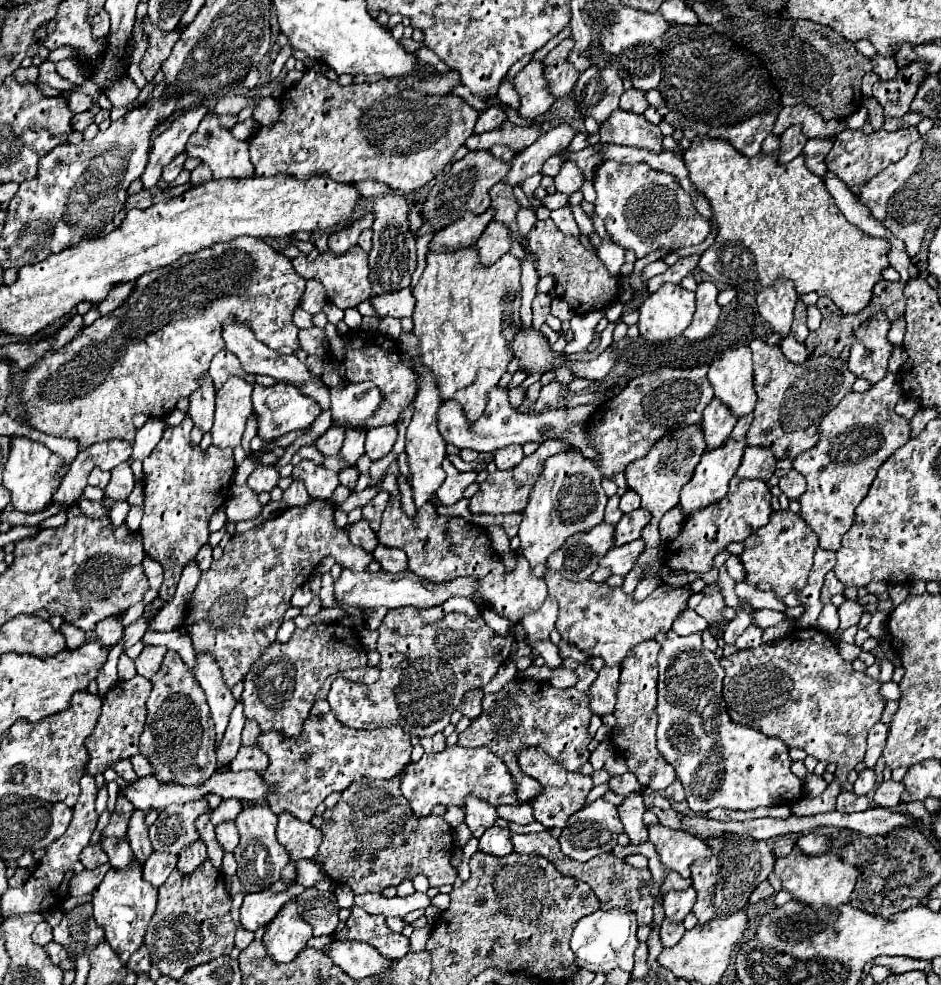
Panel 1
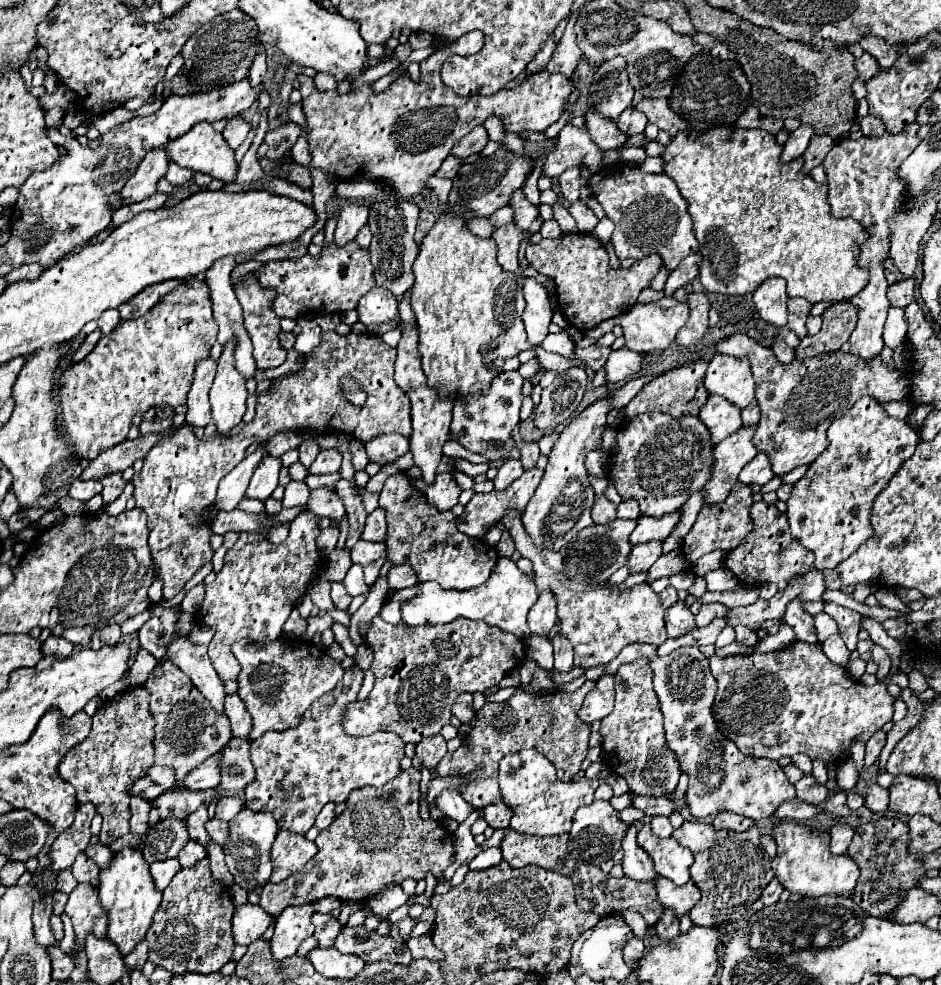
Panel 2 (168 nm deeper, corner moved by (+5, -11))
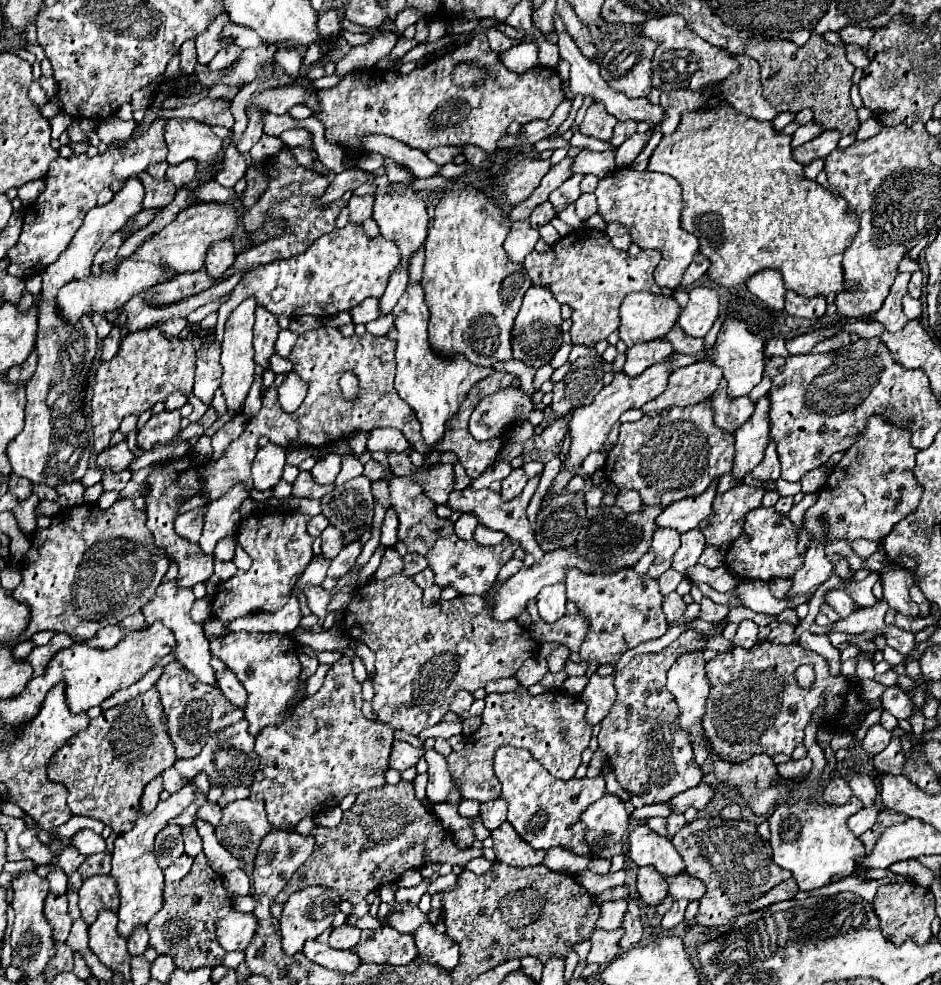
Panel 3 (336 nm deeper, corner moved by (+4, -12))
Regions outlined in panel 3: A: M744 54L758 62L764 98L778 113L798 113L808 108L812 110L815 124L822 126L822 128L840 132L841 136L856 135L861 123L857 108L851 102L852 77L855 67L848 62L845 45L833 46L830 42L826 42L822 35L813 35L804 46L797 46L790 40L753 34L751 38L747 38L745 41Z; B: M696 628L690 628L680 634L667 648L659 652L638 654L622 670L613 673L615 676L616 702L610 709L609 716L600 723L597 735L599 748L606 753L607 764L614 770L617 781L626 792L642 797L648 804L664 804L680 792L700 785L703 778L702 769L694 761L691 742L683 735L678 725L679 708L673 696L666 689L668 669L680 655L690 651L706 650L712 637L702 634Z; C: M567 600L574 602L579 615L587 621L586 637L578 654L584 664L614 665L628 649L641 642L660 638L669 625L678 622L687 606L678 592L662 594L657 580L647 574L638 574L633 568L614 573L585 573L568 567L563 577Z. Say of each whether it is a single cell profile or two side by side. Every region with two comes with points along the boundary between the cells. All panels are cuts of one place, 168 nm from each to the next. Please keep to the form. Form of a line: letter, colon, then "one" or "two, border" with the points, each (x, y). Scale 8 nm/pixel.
A: one
B: one
C: two, border (665, 595), (661, 609), (668, 625)

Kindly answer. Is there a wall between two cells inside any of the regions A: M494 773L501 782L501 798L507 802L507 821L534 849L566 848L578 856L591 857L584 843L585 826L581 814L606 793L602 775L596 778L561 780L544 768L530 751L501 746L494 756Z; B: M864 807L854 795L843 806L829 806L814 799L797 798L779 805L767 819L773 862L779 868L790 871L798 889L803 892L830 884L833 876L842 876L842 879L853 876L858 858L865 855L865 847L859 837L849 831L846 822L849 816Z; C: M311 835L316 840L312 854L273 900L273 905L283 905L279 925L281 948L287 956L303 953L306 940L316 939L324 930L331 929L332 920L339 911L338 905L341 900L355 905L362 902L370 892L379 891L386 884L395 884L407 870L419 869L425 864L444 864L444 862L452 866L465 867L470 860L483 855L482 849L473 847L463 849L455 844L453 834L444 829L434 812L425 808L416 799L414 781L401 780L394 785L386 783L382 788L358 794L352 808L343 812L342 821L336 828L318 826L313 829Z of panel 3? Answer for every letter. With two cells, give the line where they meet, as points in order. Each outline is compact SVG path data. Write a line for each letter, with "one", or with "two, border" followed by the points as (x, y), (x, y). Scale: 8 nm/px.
A: one
B: one
C: two, border (341, 899), (336, 890), (321, 886), (309, 886), (296, 891), (283, 905)

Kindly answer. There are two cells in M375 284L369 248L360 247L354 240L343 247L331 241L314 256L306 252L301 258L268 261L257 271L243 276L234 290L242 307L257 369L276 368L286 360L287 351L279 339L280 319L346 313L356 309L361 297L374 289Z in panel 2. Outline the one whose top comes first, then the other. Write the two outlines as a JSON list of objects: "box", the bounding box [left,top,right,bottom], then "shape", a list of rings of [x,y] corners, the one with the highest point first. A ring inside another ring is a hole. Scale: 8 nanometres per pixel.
[{"box":[252,240,376,320],"shape":[[[354,240],[343,247],[339,247],[334,241],[331,241],[329,245],[322,246],[321,251],[314,256],[306,252],[301,258],[268,261],[252,274],[264,288],[275,290],[273,312],[280,319],[288,317],[288,319],[295,320],[302,316],[346,313],[356,309],[361,297],[369,290],[374,289],[376,284],[369,248],[360,247]]]},{"box":[235,273,287,370],"shape":[[[252,273],[243,276],[235,285],[237,300],[242,307],[242,317],[245,330],[251,338],[253,346],[253,359],[258,370],[265,370],[279,367],[286,360],[287,351],[280,344],[279,334],[282,333],[280,317],[273,312],[273,301],[275,300],[275,290],[264,288]]]}]

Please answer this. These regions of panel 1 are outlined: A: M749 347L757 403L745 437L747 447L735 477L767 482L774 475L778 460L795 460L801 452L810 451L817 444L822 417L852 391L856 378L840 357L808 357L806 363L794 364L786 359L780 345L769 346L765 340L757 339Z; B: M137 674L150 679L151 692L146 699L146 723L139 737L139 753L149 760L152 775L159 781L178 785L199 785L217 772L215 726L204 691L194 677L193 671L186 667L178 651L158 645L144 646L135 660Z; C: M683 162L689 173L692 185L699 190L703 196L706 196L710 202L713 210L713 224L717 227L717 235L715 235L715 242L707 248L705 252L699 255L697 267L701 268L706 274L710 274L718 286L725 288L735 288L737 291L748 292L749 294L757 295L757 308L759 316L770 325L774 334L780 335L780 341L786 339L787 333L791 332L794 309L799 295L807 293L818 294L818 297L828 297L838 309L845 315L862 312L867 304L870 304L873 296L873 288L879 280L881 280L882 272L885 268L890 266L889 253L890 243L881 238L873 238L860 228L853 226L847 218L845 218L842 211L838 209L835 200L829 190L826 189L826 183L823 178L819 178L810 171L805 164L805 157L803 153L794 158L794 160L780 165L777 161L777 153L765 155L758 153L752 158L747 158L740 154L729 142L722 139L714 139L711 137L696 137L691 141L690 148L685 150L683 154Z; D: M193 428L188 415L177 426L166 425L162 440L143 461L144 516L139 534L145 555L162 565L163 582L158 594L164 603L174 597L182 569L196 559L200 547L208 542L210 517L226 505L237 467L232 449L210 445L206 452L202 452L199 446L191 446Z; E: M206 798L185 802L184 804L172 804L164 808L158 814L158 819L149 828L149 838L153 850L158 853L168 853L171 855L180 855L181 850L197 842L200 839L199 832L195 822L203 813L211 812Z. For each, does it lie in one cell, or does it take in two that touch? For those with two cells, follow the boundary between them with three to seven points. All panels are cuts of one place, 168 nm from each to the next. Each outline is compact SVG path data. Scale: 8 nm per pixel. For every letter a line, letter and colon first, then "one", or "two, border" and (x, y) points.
A: two, border (747, 446), (758, 445), (767, 447), (777, 460)
B: two, border (167, 649), (160, 664), (151, 679)
C: two, border (757, 295), (778, 278), (788, 279), (793, 284), (798, 295)
D: one
E: one

